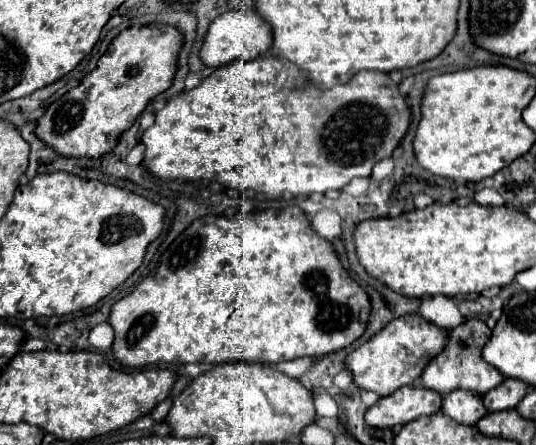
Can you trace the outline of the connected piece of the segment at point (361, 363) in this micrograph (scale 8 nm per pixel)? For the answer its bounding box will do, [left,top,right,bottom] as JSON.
[345,314,447,396]

